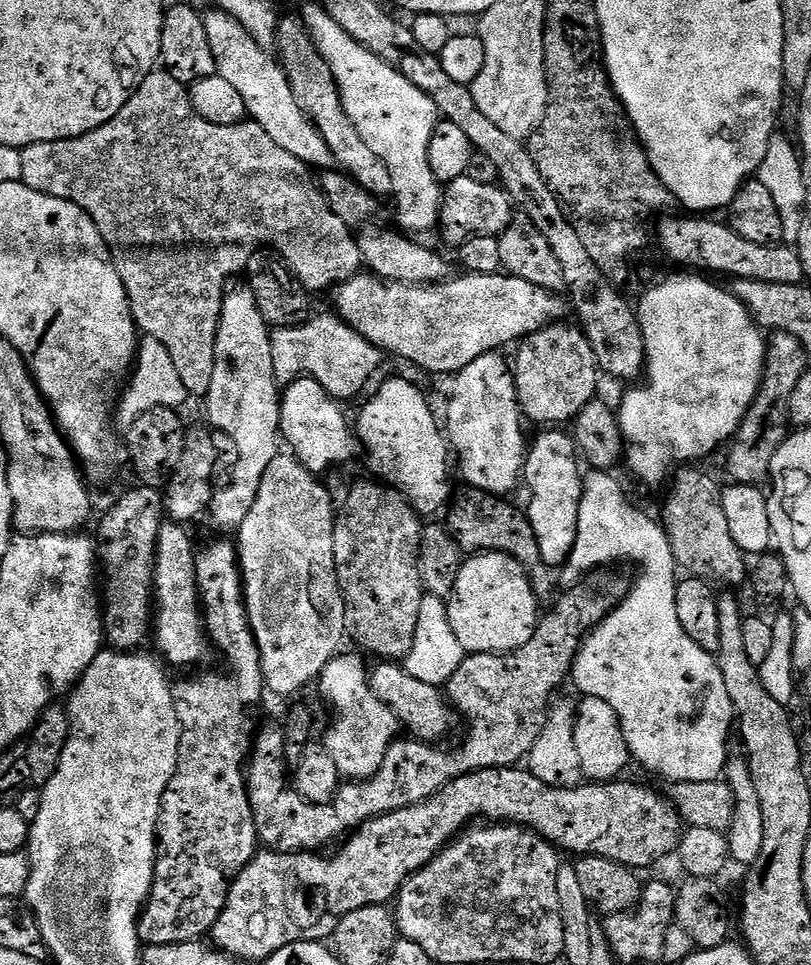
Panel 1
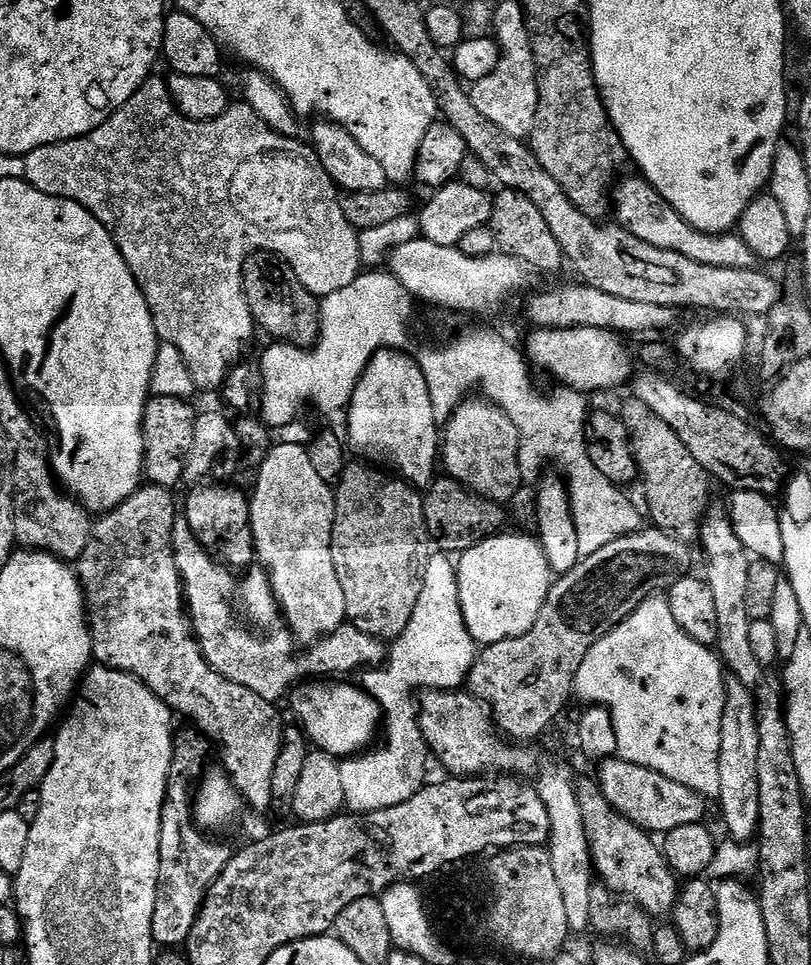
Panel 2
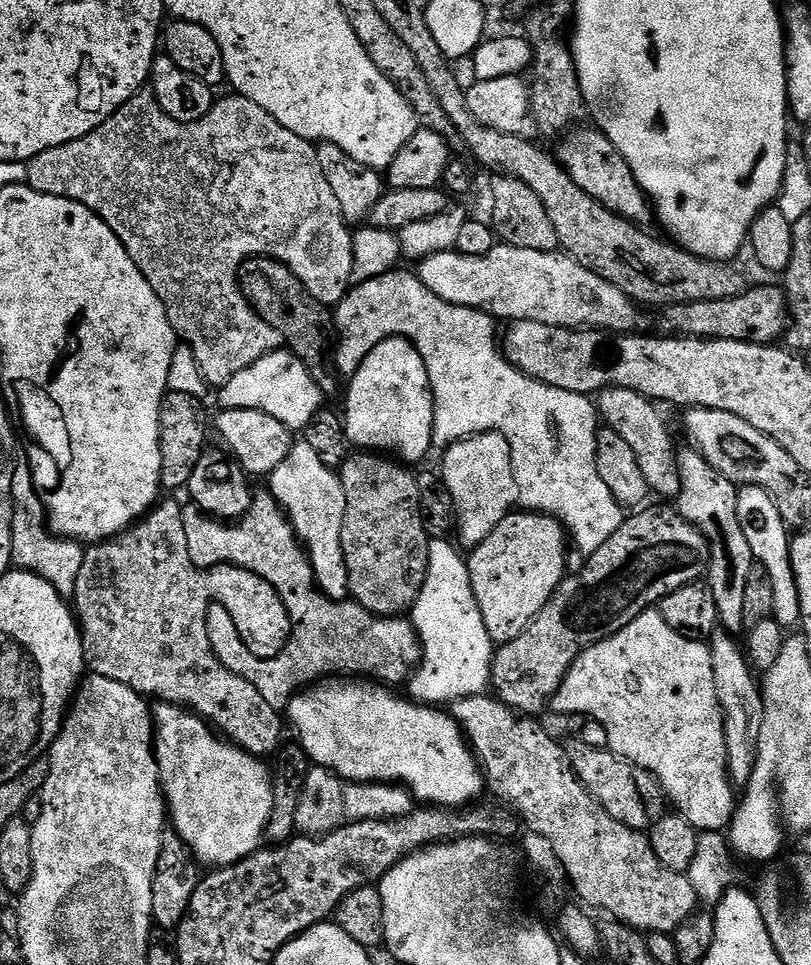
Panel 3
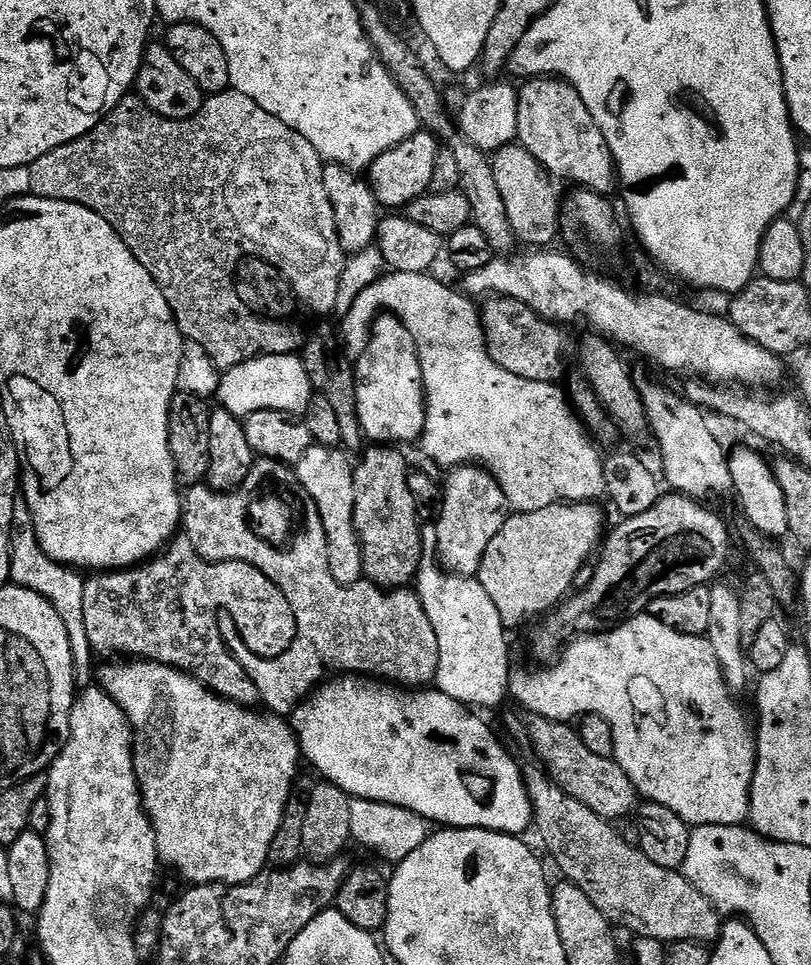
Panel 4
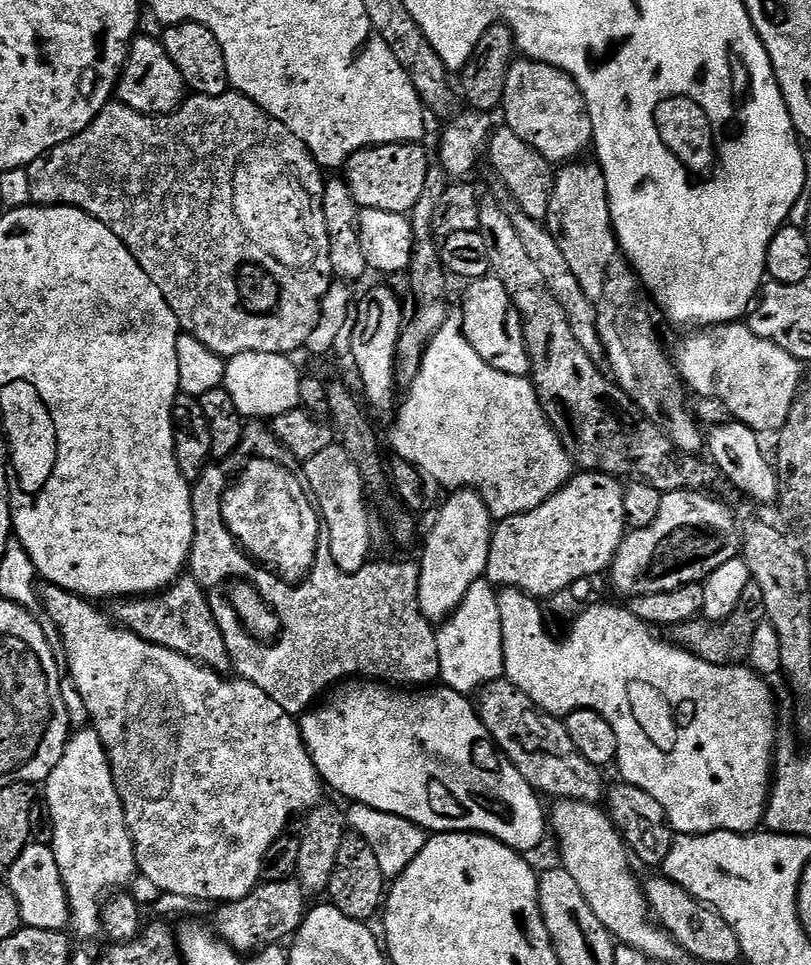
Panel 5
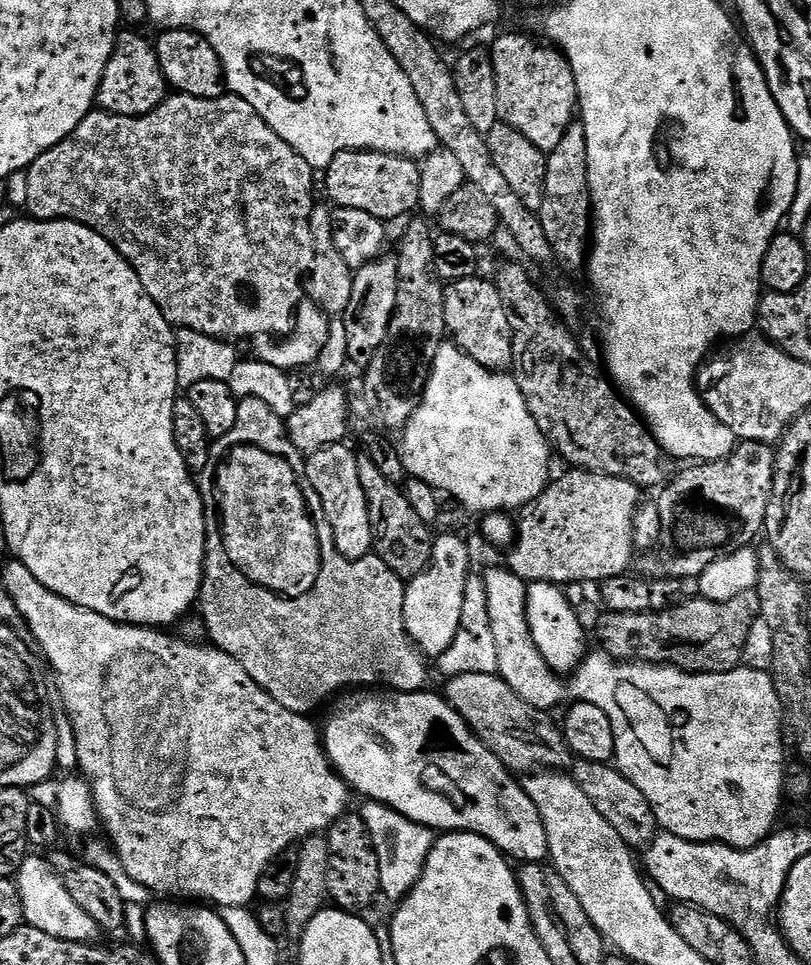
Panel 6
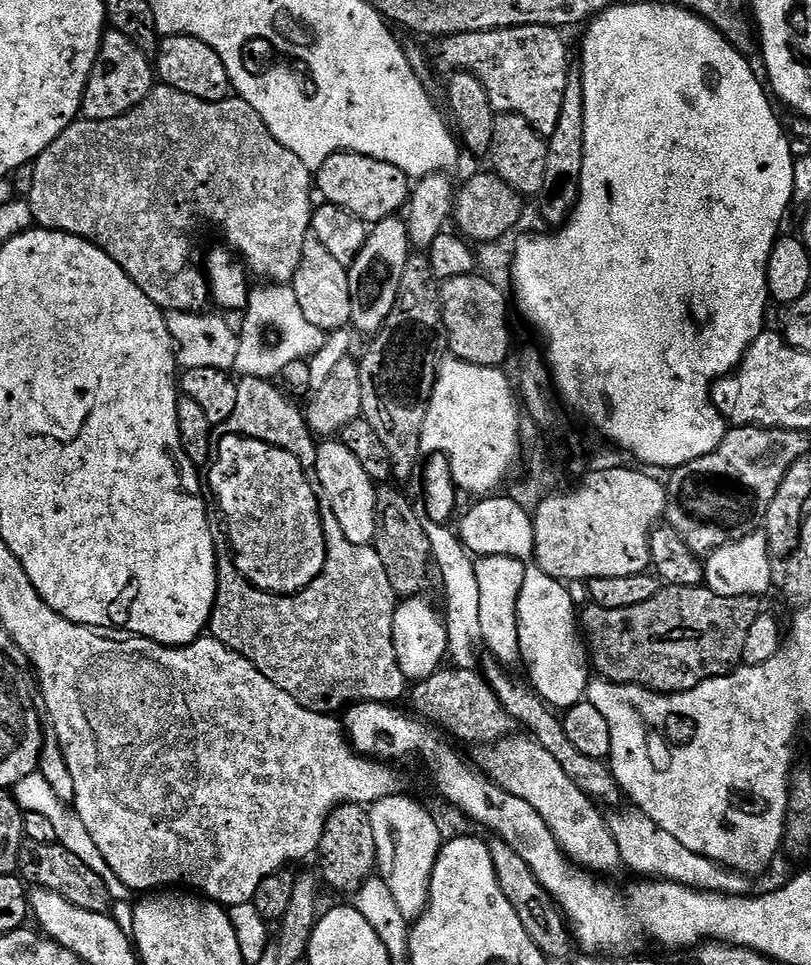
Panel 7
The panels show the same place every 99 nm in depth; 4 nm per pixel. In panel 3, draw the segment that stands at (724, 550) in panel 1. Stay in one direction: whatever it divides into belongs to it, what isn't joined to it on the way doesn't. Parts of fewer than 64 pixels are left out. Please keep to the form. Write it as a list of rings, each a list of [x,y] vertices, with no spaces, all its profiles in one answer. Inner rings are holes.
[[[605,388],[598,396],[598,415],[607,427],[613,428],[625,440],[630,450],[634,450],[638,458],[638,467],[646,478],[649,489],[660,496],[680,495],[680,475],[678,474],[678,447],[672,441],[672,432],[664,421],[653,401],[647,400],[642,394],[625,388]]]

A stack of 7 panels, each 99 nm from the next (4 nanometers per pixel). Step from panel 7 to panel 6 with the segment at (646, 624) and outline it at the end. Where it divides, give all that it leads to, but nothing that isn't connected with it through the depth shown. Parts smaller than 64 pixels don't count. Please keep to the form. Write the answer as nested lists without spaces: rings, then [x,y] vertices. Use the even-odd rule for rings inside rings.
[[[755,590],[738,594],[730,602],[689,598],[665,612],[603,613],[598,624],[601,649],[613,660],[643,662],[681,668],[683,672],[718,674],[741,667],[750,626],[760,614]]]

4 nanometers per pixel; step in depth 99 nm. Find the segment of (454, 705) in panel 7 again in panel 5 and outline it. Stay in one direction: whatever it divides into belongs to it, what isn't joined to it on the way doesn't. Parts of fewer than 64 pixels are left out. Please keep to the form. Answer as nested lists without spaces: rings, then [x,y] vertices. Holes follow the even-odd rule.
[[[508,678],[485,685],[478,697],[480,720],[486,730],[490,730],[492,741],[537,793],[556,800],[577,800],[594,805],[605,799],[604,772],[578,752],[563,719],[542,711],[519,684]]]

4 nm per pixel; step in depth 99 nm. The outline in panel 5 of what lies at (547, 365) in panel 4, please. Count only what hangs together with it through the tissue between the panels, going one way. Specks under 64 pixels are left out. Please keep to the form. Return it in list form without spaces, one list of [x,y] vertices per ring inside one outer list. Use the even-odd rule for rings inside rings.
[[[483,276],[481,280],[473,280],[464,292],[464,305],[458,309],[458,315],[466,340],[482,362],[494,366],[494,370],[502,370],[502,374],[527,377],[532,370],[532,359],[528,356],[528,346],[524,337],[524,321],[520,311],[512,305],[510,294],[506,294],[506,286],[497,276]]]

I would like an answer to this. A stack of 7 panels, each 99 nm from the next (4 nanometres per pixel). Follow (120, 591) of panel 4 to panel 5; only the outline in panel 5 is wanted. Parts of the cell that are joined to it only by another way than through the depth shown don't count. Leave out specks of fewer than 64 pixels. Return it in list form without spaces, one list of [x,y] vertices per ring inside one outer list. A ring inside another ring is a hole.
[[[181,578],[165,588],[162,594],[128,598],[117,603],[114,620],[119,627],[128,629],[146,642],[174,650],[214,672],[228,674],[233,671],[232,659],[226,650],[222,630],[218,630],[208,597],[209,593],[197,580]]]

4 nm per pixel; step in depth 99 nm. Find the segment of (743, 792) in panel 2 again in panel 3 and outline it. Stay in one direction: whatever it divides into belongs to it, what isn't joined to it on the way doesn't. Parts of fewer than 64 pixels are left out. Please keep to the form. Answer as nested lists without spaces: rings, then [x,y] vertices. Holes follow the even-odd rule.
[[[717,630],[710,637],[714,682],[718,690],[720,709],[724,711],[724,733],[728,750],[728,775],[736,786],[745,786],[751,780],[758,754],[759,735],[761,733],[764,702],[761,685],[754,675],[754,669],[748,663],[745,649],[735,635]]]

